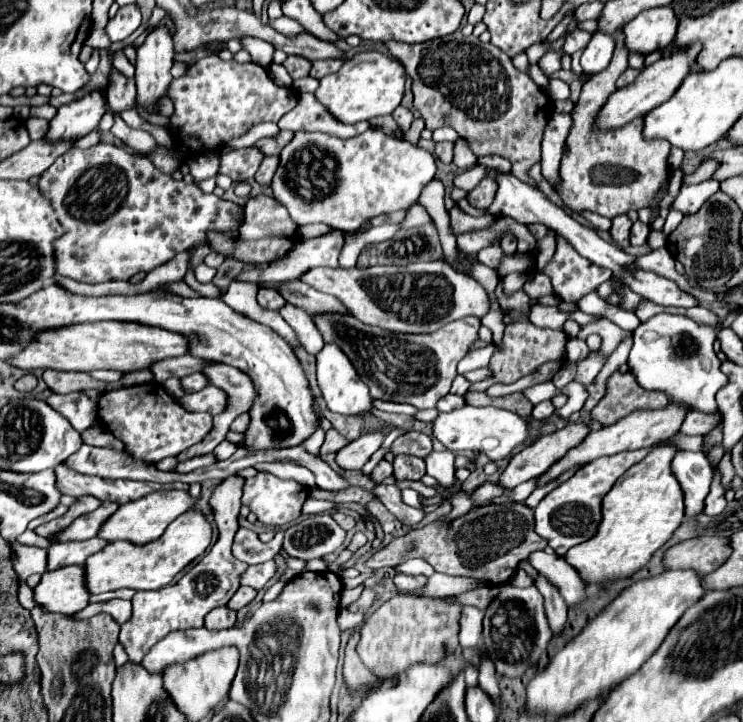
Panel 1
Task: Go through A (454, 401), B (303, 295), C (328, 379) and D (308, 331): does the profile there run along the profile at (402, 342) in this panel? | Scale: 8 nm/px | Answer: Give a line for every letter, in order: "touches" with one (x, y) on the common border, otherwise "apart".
A: touches (441, 398)
B: touches (331, 312)
C: touches (352, 366)
D: touches (319, 330)

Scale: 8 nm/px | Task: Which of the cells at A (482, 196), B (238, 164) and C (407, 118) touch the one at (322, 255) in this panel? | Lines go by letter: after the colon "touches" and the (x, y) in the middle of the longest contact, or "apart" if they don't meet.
A: apart
B: apart
C: apart

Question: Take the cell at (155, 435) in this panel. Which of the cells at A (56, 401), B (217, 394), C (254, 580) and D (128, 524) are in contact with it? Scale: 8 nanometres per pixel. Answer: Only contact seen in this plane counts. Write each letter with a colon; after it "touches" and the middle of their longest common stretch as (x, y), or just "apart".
A: touches (96, 411)
B: touches (193, 411)
C: apart
D: apart

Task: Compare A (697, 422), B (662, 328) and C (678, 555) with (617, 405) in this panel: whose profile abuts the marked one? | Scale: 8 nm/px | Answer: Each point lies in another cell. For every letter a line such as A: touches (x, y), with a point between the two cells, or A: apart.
A: apart
B: touches (648, 391)
C: apart

